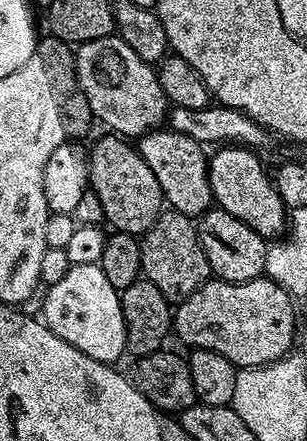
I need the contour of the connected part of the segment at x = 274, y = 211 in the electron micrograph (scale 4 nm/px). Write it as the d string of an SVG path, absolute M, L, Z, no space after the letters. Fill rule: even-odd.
M218 147L209 154L206 170L210 180L213 204L248 223L252 231L267 239L278 239L287 232L288 210L276 191L271 174L250 147Z

